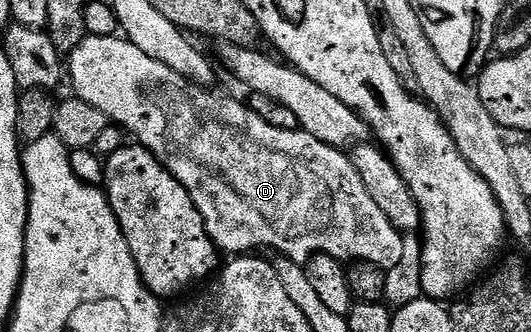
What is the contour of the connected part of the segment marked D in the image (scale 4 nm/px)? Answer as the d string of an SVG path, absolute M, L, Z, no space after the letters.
M89 35L67 57L66 72L70 80L72 76L72 92L76 98L88 103L95 110L101 111L113 125L123 129L131 139L133 136L136 139L133 141L139 147L154 154L154 158L158 158L160 165L166 170L170 170L170 174L174 174L174 178L178 178L178 182L182 182L182 186L190 194L198 214L202 216L202 222L206 226L210 238L221 253L252 254L260 250L256 248L269 248L270 251L277 252L275 254L277 257L292 260L293 263L301 266L307 264L308 259L312 256L326 255L333 256L334 259L341 262L360 261L376 264L385 270L397 266L401 261L403 235L388 221L386 214L382 214L382 210L378 210L378 206L366 190L366 182L362 182L358 170L354 170L351 159L341 149L331 148L326 142L318 142L318 138L305 132L278 130L278 126L270 126L270 122L262 122L262 118L258 118L258 114L254 114L254 110L250 110L243 99L227 100L224 96L215 96L215 91L202 88L199 84L191 84L189 80L182 78L182 74L170 70L170 66L162 66L162 62L154 62L154 58L146 58L146 54L142 54L142 50L138 50L138 46L134 46L119 35L106 38Z

